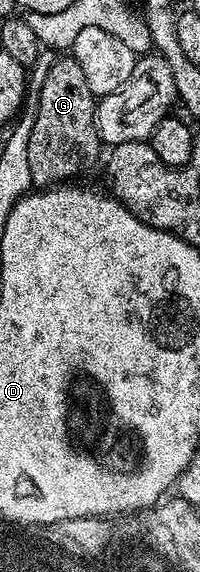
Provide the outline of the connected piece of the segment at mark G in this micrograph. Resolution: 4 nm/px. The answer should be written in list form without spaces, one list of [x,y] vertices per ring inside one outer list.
[[[61,56],[45,70],[35,103],[35,122],[27,145],[28,167],[34,187],[48,188],[73,180],[77,173],[103,150],[97,136],[97,102],[87,88],[83,68],[71,56]]]

